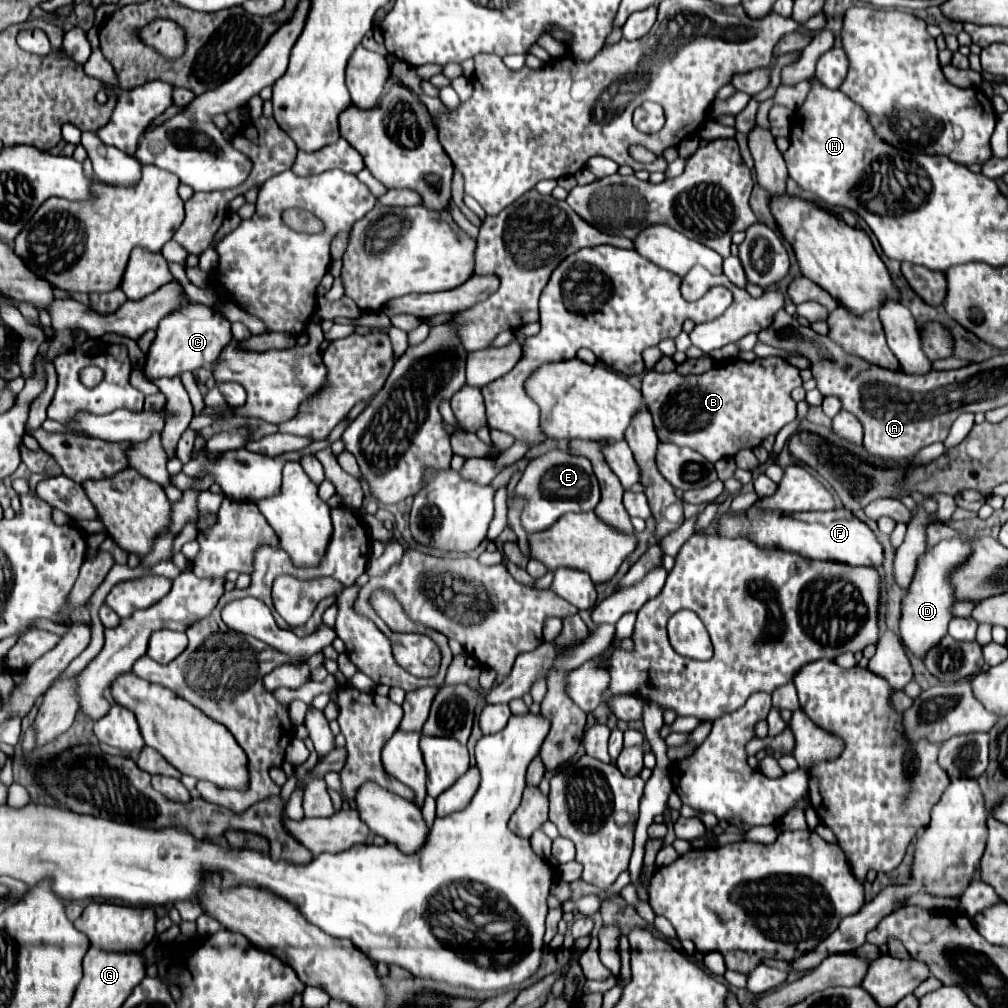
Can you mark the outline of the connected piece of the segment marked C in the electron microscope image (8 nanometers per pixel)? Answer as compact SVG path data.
M188 301L160 321L156 339L146 359L144 375L146 379L152 381L156 377L176 377L180 375L180 371L196 371L198 367L208 367L214 363L222 347L226 347L230 341L232 341L230 321L220 311L204 303Z

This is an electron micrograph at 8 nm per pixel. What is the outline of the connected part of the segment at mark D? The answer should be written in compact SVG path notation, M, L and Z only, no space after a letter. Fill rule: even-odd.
M950 539L950 541L940 541L936 547L928 549L918 561L914 581L906 591L902 603L902 619L900 619L900 637L904 645L918 657L926 655L926 651L934 647L934 643L938 643L942 635L946 635L948 621L952 619L950 607L954 605L954 593L952 587L948 585L948 575L954 567L958 567L958 563L966 561L968 551L970 545L966 541Z

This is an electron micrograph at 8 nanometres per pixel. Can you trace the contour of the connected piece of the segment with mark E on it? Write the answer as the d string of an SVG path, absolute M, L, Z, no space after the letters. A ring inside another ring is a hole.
M554 449L526 467L522 479L516 485L516 493L528 497L528 505L522 513L522 525L526 533L538 533L548 529L564 513L588 513L594 511L600 501L598 479L586 457L572 457L566 451ZM550 497L550 499L548 499Z

